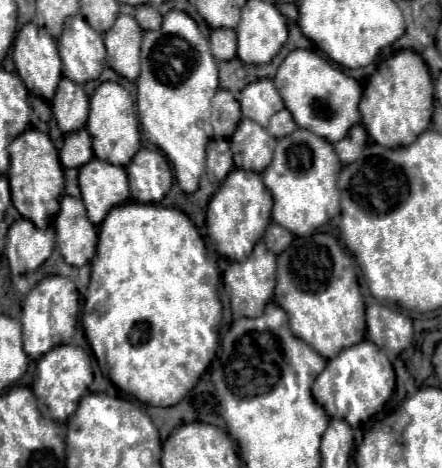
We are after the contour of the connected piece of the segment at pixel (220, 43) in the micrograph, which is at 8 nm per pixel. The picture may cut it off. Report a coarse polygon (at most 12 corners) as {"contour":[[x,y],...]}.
{"contour":[[214,29],[212,55],[218,61],[236,57],[236,33]]}

